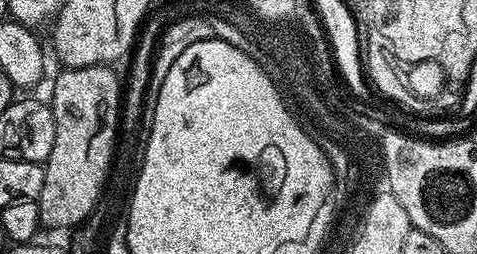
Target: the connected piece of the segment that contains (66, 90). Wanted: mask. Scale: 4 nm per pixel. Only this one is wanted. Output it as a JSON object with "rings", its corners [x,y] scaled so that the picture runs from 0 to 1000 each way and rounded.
{"rings":[[[226,252],[136,268],[111,315],[107,421],[115,465],[115,575],[107,575],[107,606],[94,630],[90,764],[82,764],[78,783],[78,807],[86,815],[88,886],[159,902],[176,886],[201,839],[205,803],[214,799],[212,752],[220,740],[220,705],[233,693],[241,571],[249,547],[249,461],[258,421],[258,315],[237,276]]]}

